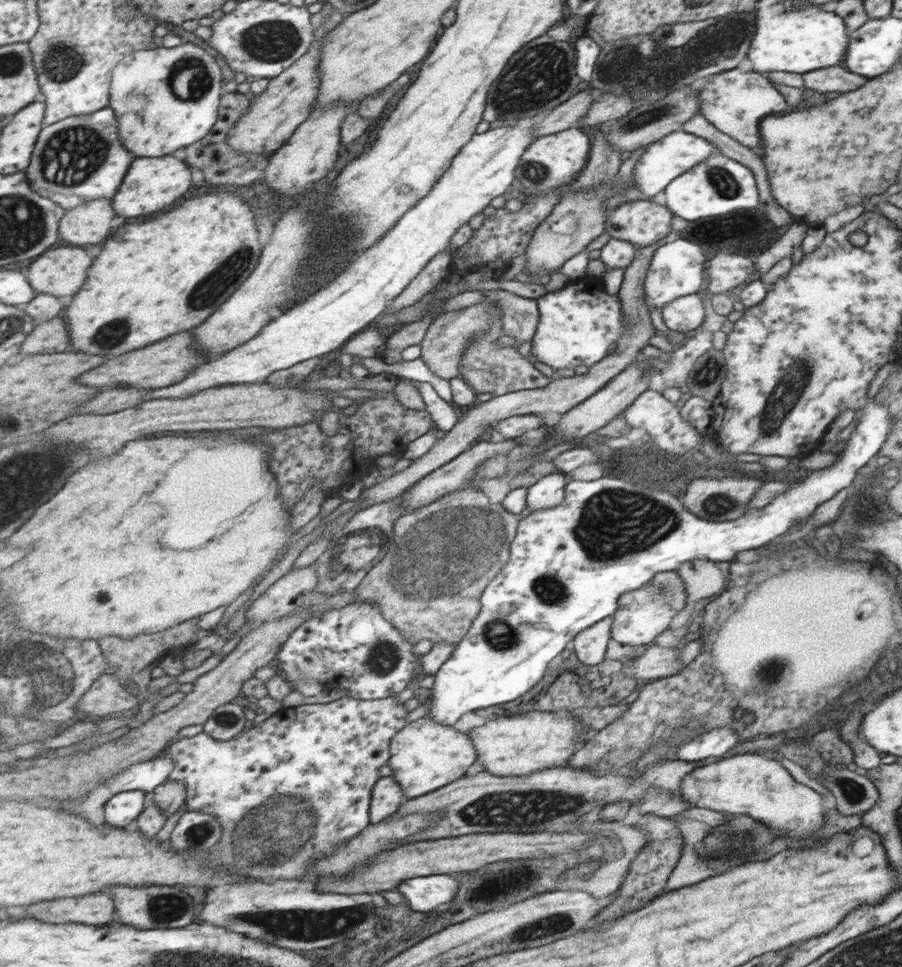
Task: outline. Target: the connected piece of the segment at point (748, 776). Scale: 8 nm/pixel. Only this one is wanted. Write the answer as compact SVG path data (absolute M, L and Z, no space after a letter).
M743 753L725 758L719 757L715 762L694 768L682 778L679 796L692 804L693 807L722 812L727 815L743 815L762 822L767 828L774 830L778 835L789 838L811 838L819 832L826 822L826 812L823 800L819 794L799 782L795 782L783 766L779 766L773 759L764 758L757 753Z

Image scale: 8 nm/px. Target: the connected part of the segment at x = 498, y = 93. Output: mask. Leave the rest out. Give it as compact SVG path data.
M546 33L529 41L529 44L512 56L500 79L493 84L492 91L488 95L484 120L490 123L509 118L521 120L547 115L586 86L577 72L577 63L576 48L567 42L553 40Z

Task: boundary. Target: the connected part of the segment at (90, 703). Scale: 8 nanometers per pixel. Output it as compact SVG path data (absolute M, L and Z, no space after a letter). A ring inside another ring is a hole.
M114 673L99 676L93 686L79 699L77 710L84 713L87 719L137 710L139 702L124 685L125 682Z

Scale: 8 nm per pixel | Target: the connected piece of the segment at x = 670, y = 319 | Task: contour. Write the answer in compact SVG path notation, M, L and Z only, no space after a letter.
M696 293L680 296L661 309L662 321L669 330L686 333L703 320L703 304Z

